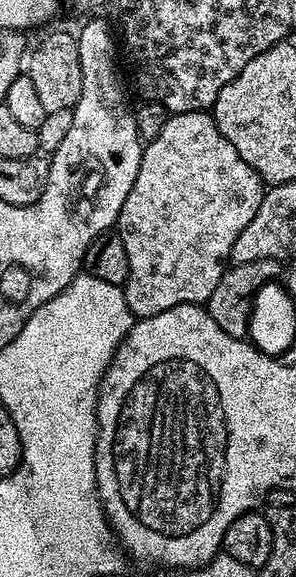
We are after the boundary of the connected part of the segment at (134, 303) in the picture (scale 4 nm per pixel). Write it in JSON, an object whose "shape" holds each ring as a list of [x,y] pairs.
{"shape":[[[209,111],[170,114],[169,120],[153,140],[144,144],[135,185],[121,210],[115,231],[127,249],[129,280],[123,288],[127,305],[137,319],[146,319],[184,303],[208,304],[215,285],[227,269],[227,260],[235,237],[247,229],[251,217],[259,213],[266,184],[239,157],[235,145],[223,137]]]}

